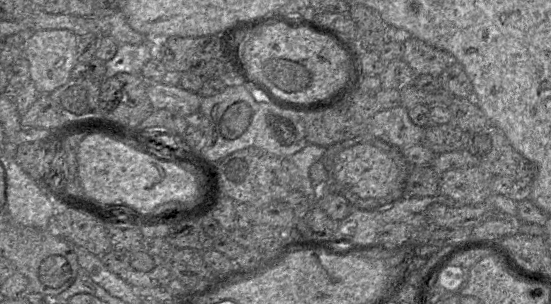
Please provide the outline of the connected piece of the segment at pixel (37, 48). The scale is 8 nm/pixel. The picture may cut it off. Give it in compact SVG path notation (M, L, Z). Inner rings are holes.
M68 29L37 30L27 34L24 57L29 62L30 80L40 94L51 94L72 78L72 70L78 63L78 40L79 37Z

